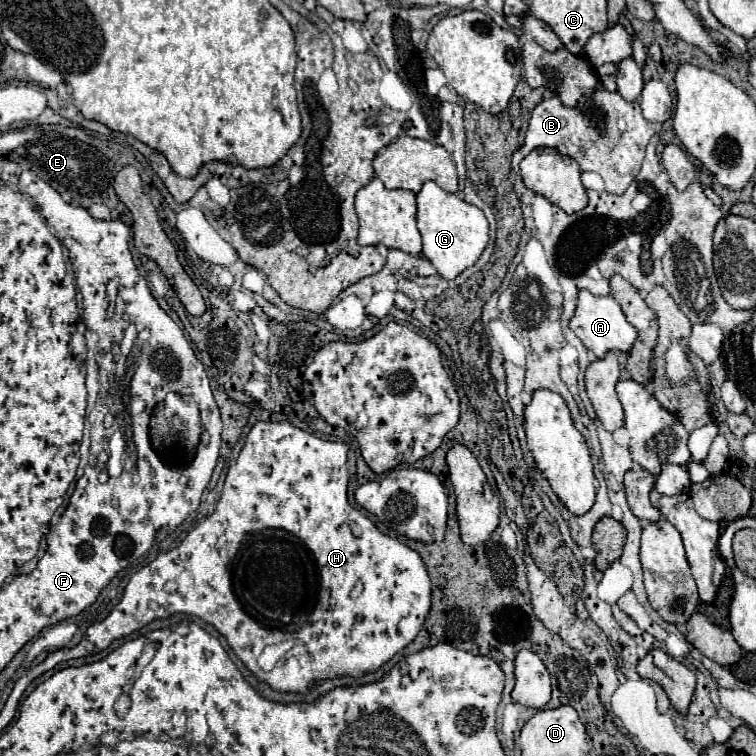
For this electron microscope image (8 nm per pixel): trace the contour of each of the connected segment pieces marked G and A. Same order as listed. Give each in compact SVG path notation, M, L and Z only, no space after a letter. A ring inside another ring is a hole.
M425 182L417 192L417 228L423 238L423 256L445 280L453 280L465 268L473 266L489 242L489 224L485 214L477 206L461 200L457 194L441 190L435 182Z
M589 290L579 292L575 314L569 320L569 328L581 338L587 350L591 350L597 358L603 358L607 350L621 350L629 352L633 340L637 338L637 330L625 320L621 306L615 302L613 296L595 296Z

